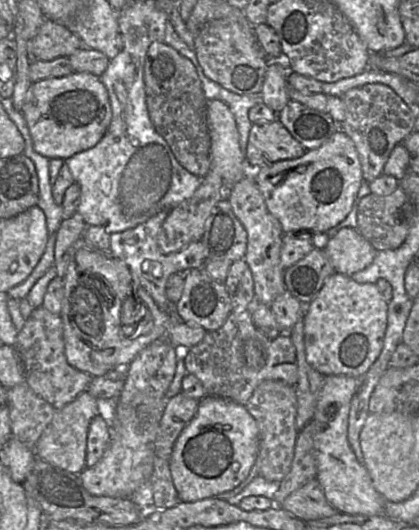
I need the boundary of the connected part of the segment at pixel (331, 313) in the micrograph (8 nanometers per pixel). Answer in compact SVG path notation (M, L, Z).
M336 273L324 281L309 304L304 304L304 344L308 363L323 375L362 378L383 346L388 302L374 283L358 283Z

